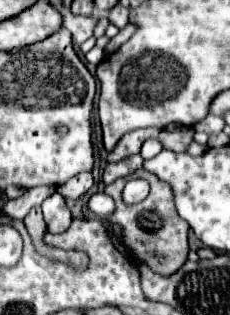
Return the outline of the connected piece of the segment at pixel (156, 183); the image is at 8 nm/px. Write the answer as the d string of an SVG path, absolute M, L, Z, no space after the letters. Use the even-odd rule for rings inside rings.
M140 168L130 176L118 178L116 182L108 184L104 188L106 194L110 194L116 202L116 212L112 216L112 224L122 224L124 228L124 242L126 246L138 256L138 260L146 262L154 272L170 276L174 272L178 272L182 268L182 264L186 262L186 254L188 254L188 222L184 222L182 218L178 218L176 206L174 206L174 194L172 188L162 182L156 174L150 174L148 170ZM132 178L146 178L150 182L150 194L144 202L140 204L124 204L122 200L122 188L128 180Z

